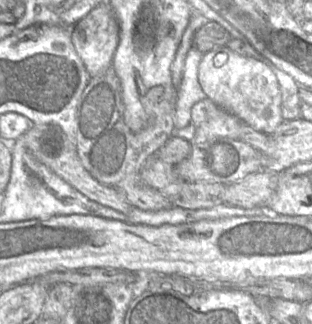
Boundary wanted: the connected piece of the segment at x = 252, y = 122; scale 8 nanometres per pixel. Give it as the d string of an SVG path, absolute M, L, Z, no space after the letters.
M227 46L211 50L202 57L198 80L207 98L256 131L271 134L284 121L276 75L268 65L255 58L239 55Z

